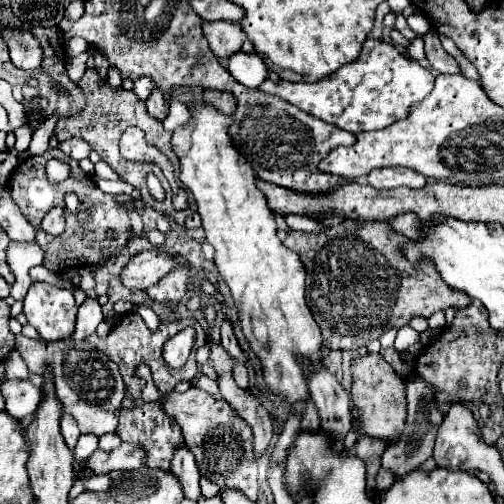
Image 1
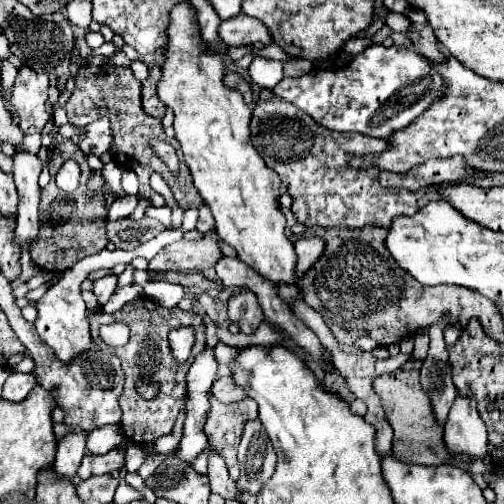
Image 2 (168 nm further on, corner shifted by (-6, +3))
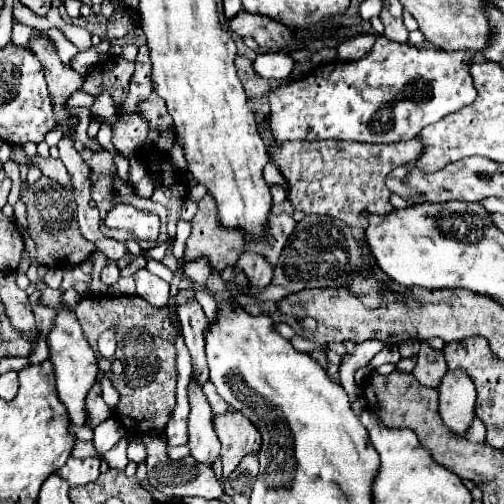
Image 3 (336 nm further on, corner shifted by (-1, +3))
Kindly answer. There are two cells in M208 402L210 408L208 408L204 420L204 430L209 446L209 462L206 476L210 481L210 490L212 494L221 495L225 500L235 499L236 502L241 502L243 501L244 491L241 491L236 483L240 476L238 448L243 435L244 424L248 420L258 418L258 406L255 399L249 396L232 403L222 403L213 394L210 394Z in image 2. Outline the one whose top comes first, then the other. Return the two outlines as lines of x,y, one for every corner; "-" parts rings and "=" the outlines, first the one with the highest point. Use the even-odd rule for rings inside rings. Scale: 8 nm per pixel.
213,394
209,395
210,408
204,420
205,436
209,449
221,455
227,464
229,476
238,481
240,466
238,448
244,424
258,418
258,406
249,396
232,403
222,403
=
208,450
209,462
207,478
210,481
210,490
212,494
218,494
223,499
235,499
236,502
243,501
243,493
237,487
236,481
229,476
227,464
215,451

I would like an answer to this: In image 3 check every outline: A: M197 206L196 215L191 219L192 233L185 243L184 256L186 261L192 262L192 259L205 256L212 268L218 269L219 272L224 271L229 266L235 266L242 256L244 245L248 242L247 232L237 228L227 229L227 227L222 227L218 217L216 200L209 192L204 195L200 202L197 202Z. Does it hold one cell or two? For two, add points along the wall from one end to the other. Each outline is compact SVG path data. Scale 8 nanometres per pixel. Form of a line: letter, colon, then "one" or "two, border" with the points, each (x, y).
A: one

